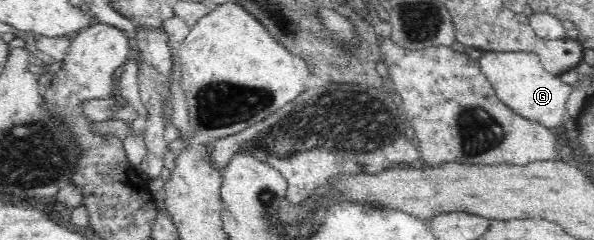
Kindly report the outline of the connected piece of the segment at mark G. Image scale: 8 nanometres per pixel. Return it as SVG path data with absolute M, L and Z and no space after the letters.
M486 51L477 62L499 99L515 113L547 128L564 124L567 118L565 102L572 92L571 85L564 83L560 76L551 74L536 54Z

